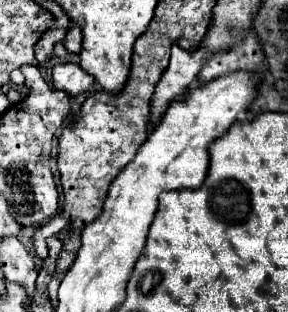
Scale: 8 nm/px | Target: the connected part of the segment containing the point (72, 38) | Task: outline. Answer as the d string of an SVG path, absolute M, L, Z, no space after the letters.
M72 26L68 32L66 32L66 38L64 38L64 48L72 54L78 54L80 52L80 44L82 44L82 30L78 26Z

